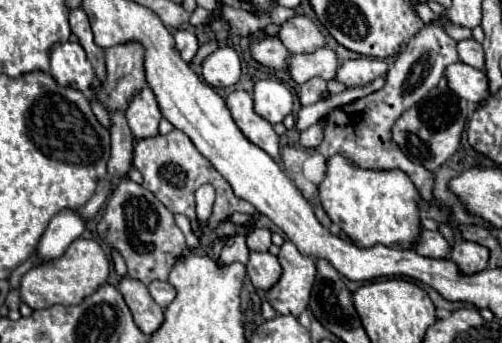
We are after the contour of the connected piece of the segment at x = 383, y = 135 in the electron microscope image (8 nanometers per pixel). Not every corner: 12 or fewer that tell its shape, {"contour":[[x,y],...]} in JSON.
{"contour":[[426,23],[380,91],[328,113],[326,159],[402,169],[430,201],[432,171],[390,141],[408,107],[460,61],[442,25]]}

